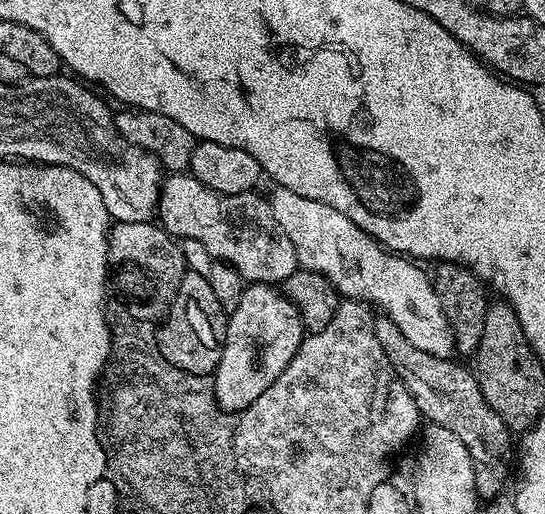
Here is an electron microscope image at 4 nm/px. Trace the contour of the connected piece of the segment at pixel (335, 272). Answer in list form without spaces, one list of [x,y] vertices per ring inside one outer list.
[[[277,187],[274,192],[274,195],[268,196],[269,208],[275,221],[279,221],[279,229],[287,233],[287,241],[295,245],[295,257],[304,270],[314,271],[327,277],[327,281],[331,281],[338,296],[349,301],[364,303],[378,312],[381,310],[380,314],[390,319],[399,329],[399,333],[403,333],[403,337],[407,337],[407,341],[415,345],[415,349],[423,349],[423,353],[431,353],[435,357],[444,359],[454,354],[451,325],[443,313],[443,305],[439,305],[439,297],[433,288],[430,272],[428,270],[425,272],[420,262],[382,247],[376,239],[372,239],[367,232],[359,229],[355,221],[339,213],[339,209],[323,205],[323,201],[311,201],[311,197],[299,197],[299,193],[291,193],[291,189],[286,187]]]

